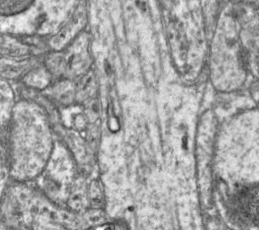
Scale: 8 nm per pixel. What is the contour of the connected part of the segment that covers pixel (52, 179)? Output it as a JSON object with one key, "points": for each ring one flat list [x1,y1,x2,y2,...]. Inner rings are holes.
{"points":[[54,135,50,157,32,184,56,205,65,206,71,186,79,174,78,166,65,143]]}

